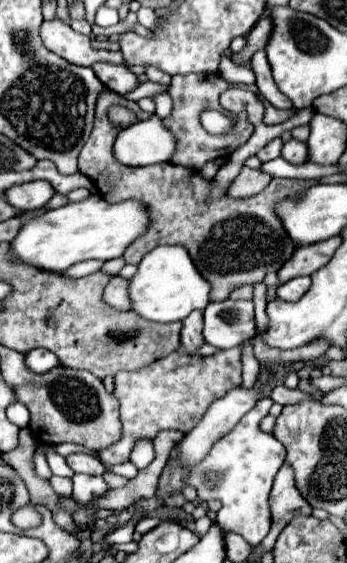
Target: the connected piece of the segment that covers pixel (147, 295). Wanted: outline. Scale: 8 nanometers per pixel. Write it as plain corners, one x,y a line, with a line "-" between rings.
161,245
141,259
137,273
129,281
129,299
131,311
143,319
171,323
185,319
195,309
203,311
209,305
209,285
199,277
199,271
195,271
187,249
181,245

